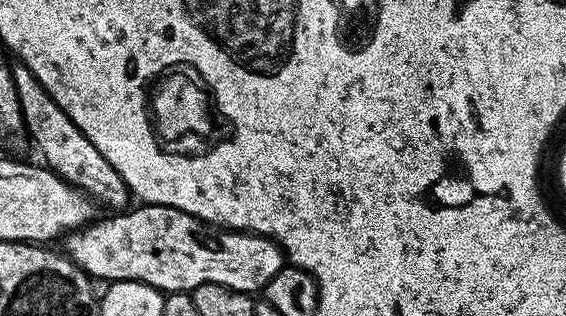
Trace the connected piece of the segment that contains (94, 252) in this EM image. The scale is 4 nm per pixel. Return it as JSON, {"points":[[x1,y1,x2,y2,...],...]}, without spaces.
{"points":[[140,204,131,210,125,210,119,214,113,215,113,220,97,219,94,223,83,228,78,228,74,232,67,233,66,239,63,241,63,251,68,259,73,260,83,272,88,273,89,277,95,278,97,281,111,282,114,280,140,280,143,284,149,284,157,288,159,292,165,294,169,292,191,292,193,288,202,286,203,284,221,284,227,288,233,288,239,292,247,292,249,294,259,293,266,286,266,282,270,282,270,278,274,278,274,274,278,274,278,270,285,267,286,257,280,250,279,244,275,240,267,240,265,236,255,236,253,232,233,232,226,228,218,228,204,221,194,218,190,214,186,214,177,208,167,208,161,204]]}

